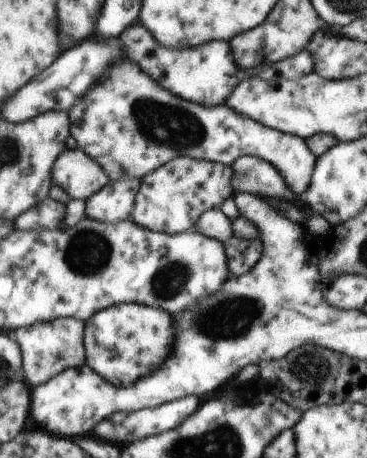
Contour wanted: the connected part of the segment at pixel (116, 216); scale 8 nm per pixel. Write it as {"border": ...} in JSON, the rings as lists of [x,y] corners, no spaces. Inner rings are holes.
{"border":[[[140,179],[109,181],[86,200],[86,216],[99,223],[117,224],[131,220]]]}

